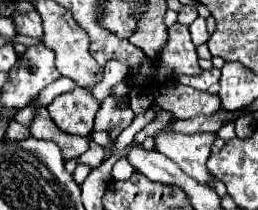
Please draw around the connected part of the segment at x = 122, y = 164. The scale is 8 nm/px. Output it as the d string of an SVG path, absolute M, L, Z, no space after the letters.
M122 158L118 160L111 171L111 175L114 180L127 180L133 174L134 169L129 164L127 158Z

